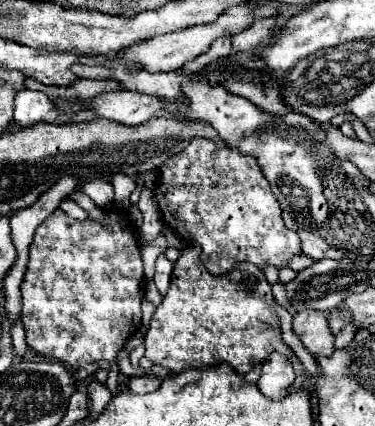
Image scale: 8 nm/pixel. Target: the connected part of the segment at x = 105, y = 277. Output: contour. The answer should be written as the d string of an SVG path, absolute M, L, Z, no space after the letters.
M55 210L35 232L29 246L29 264L21 282L21 322L27 332L27 344L31 350L55 358L75 370L89 362L107 360L111 372L107 376L107 388L117 394L119 366L115 362L123 344L141 328L141 300L143 300L143 262L139 254L139 242L133 222L123 212L107 214L109 228L87 220L79 222L69 218L63 210Z

